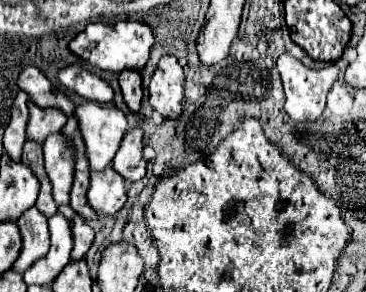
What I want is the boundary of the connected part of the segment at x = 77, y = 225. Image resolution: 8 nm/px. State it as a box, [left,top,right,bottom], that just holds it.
[59,204,93,260]

